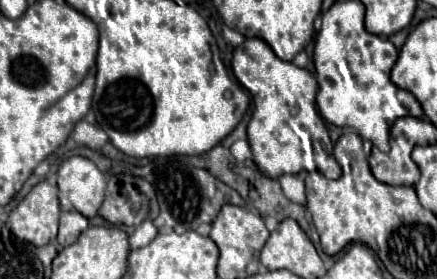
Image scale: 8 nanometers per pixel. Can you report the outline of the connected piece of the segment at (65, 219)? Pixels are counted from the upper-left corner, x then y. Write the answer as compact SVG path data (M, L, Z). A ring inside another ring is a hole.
M76 210L62 212L60 214L60 232L58 232L60 246L70 246L80 236L80 232L86 228L88 228L86 216L78 214Z

